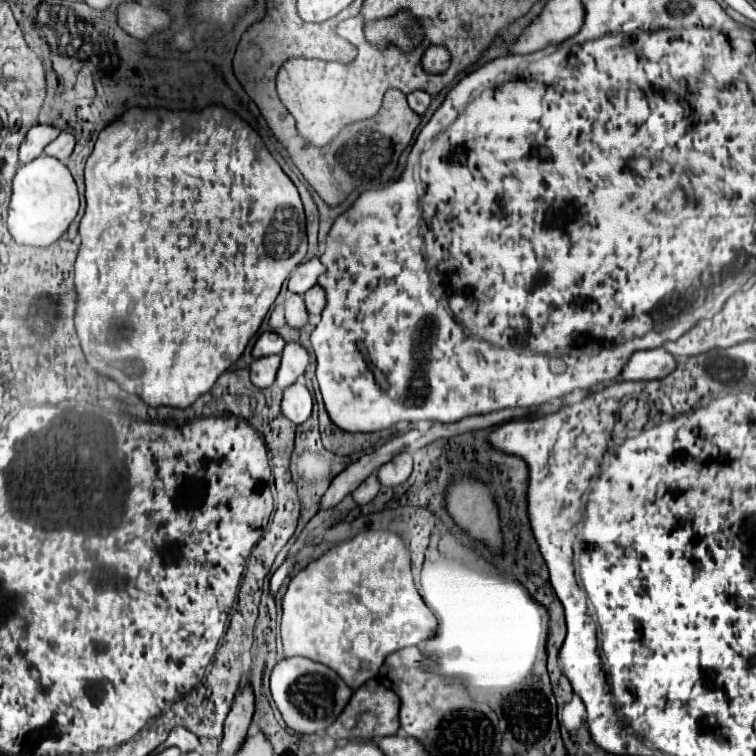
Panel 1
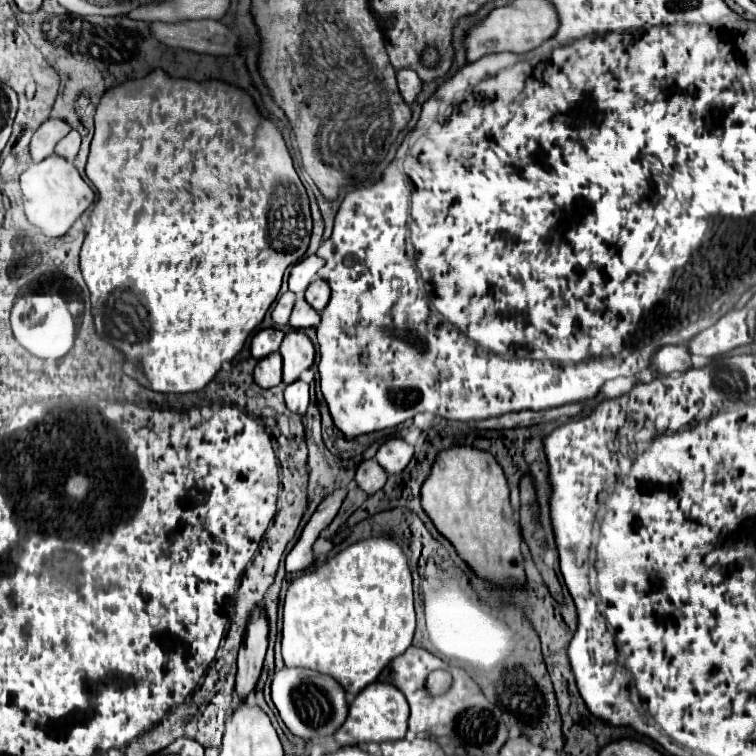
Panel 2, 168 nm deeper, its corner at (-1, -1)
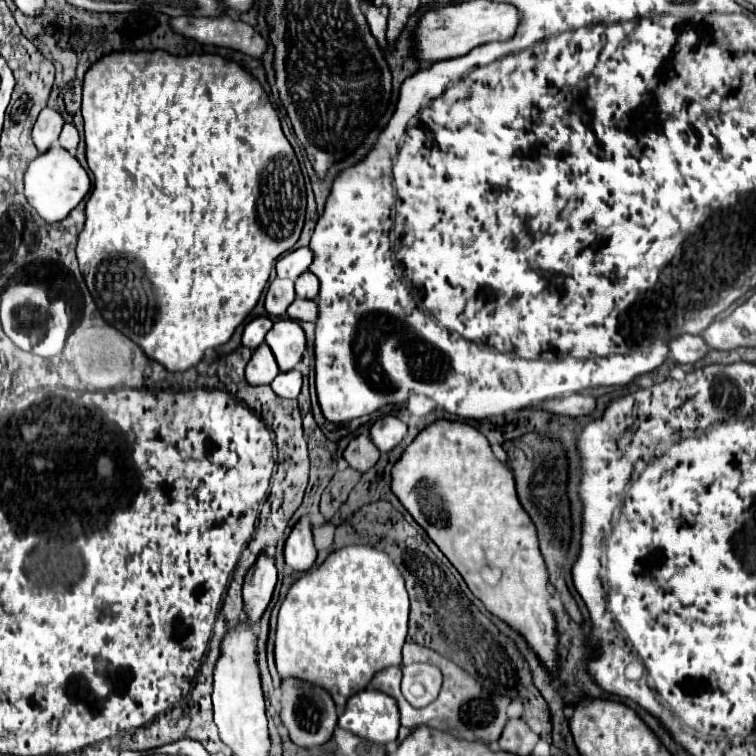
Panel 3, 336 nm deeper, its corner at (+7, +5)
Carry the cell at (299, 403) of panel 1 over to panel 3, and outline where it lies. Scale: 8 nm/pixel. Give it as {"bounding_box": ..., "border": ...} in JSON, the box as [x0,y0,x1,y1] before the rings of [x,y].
{"bounding_box":[270,370,302,398],"border":[[[300,370],[278,374],[270,386],[280,398],[298,398],[300,388],[302,388],[302,374]]]}

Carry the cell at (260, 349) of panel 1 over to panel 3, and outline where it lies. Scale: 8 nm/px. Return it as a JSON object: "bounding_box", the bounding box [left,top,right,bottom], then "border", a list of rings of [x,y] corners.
{"bounding_box":[242,316,272,350],"border":[[[258,316],[258,318],[250,320],[246,324],[246,328],[244,328],[242,344],[246,348],[250,348],[250,350],[256,350],[264,342],[264,338],[266,338],[266,334],[268,334],[270,328],[272,328],[272,320],[268,316]]]}

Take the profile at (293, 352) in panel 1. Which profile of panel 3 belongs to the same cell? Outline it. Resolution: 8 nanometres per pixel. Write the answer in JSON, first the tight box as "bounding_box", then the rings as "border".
{"bounding_box":[266,318,306,372],"border":[[[290,318],[274,322],[272,330],[266,336],[266,344],[274,352],[280,372],[292,370],[306,352],[304,330],[298,322],[290,320]]]}

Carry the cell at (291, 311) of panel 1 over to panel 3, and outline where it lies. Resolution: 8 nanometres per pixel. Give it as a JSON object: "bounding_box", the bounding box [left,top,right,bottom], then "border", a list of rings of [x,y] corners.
{"bounding_box":[288,298,318,322],"border":[[[296,298],[290,306],[288,306],[288,316],[292,320],[298,322],[314,322],[318,316],[318,308],[314,300],[304,300],[304,298]]]}

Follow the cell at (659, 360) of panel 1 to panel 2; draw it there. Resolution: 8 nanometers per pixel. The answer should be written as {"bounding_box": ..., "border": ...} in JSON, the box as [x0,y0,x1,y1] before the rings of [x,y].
{"bounding_box":[652,344,692,374],"border":[[[688,344],[660,348],[652,358],[652,368],[656,372],[662,372],[662,374],[676,374],[676,372],[690,370],[692,360],[690,360]]]}

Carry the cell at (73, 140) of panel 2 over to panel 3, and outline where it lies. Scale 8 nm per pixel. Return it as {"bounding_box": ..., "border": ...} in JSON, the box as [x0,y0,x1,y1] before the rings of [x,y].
{"bounding_box":[58,124,78,154],"border":[[[64,124],[58,142],[60,142],[60,146],[64,150],[68,150],[70,154],[74,154],[76,152],[76,146],[78,146],[78,130],[72,124]]]}

